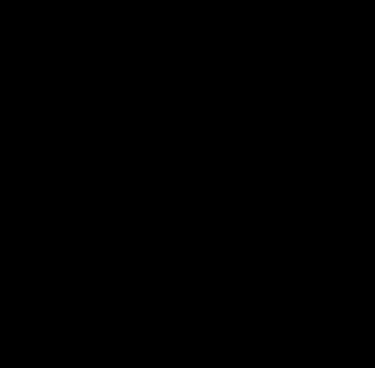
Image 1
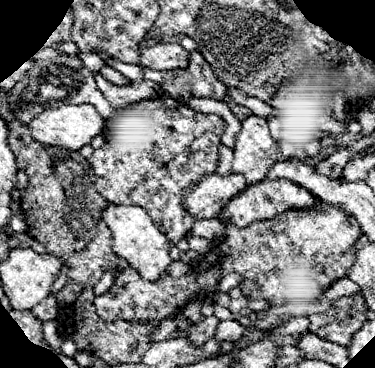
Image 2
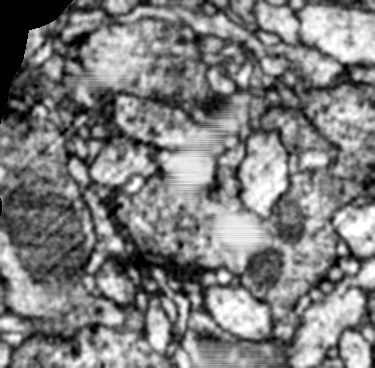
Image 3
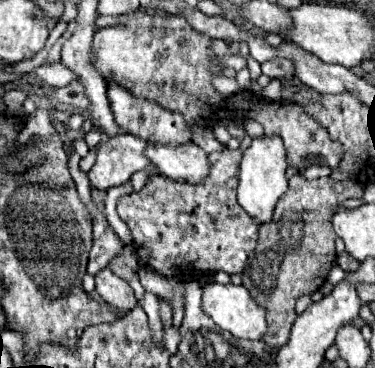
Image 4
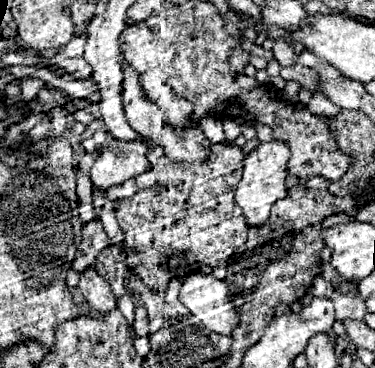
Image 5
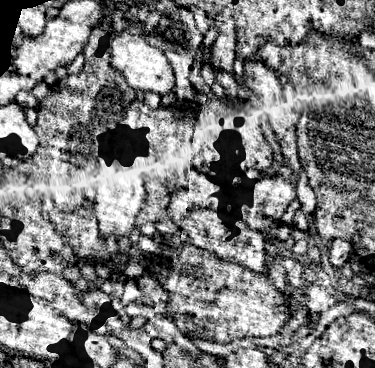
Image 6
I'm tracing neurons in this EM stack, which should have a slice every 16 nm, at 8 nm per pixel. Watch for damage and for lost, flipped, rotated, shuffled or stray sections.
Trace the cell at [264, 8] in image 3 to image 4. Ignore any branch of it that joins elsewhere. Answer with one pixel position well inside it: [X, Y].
[260, 12]

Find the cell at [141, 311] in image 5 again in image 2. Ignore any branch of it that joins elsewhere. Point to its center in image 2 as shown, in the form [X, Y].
[109, 74]

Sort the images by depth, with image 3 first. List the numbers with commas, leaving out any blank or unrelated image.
3, 6, 4, 2, 5

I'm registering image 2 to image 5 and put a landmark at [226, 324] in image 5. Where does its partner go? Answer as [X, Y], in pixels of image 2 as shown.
[41, 126]

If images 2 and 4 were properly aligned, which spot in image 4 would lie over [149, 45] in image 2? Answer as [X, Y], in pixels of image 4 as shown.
[117, 310]

